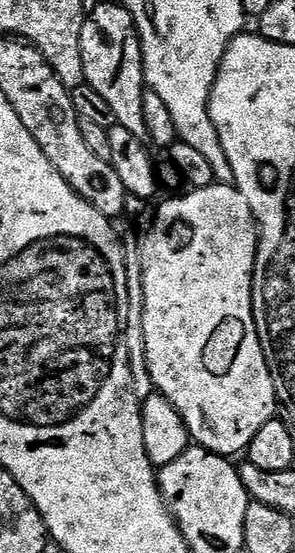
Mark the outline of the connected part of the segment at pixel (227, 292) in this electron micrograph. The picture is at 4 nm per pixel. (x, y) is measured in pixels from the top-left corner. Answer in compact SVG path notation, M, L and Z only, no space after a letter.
M213 184L208 187L202 187L200 189L189 189L188 194L184 194L181 198L168 198L165 197L160 205L164 208L164 214L155 211L154 217L152 218L152 227L148 230L148 235L144 238L144 251L140 254L138 259L138 265L141 270L141 284L144 289L145 300L144 300L144 324L145 324L145 356L146 364L150 376L152 377L153 387L159 393L166 396L166 400L170 400L170 404L174 404L174 408L178 408L178 412L182 416L182 420L186 424L188 429L188 437L195 445L202 446L206 450L213 450L215 454L223 454L225 456L233 456L232 454L243 455L247 451L250 440L254 440L255 434L258 432L258 428L262 428L262 424L266 424L271 420L278 410L278 399L276 396L276 389L274 388L274 380L272 379L272 373L270 368L266 364L266 356L264 355L264 349L260 343L260 337L258 336L258 328L254 324L254 312L252 311L252 273L254 272L254 264L256 263L256 244L258 241L258 227L256 225L256 217L251 214L248 209L248 201L246 196L242 196L242 192L238 189L233 189L228 184Z

